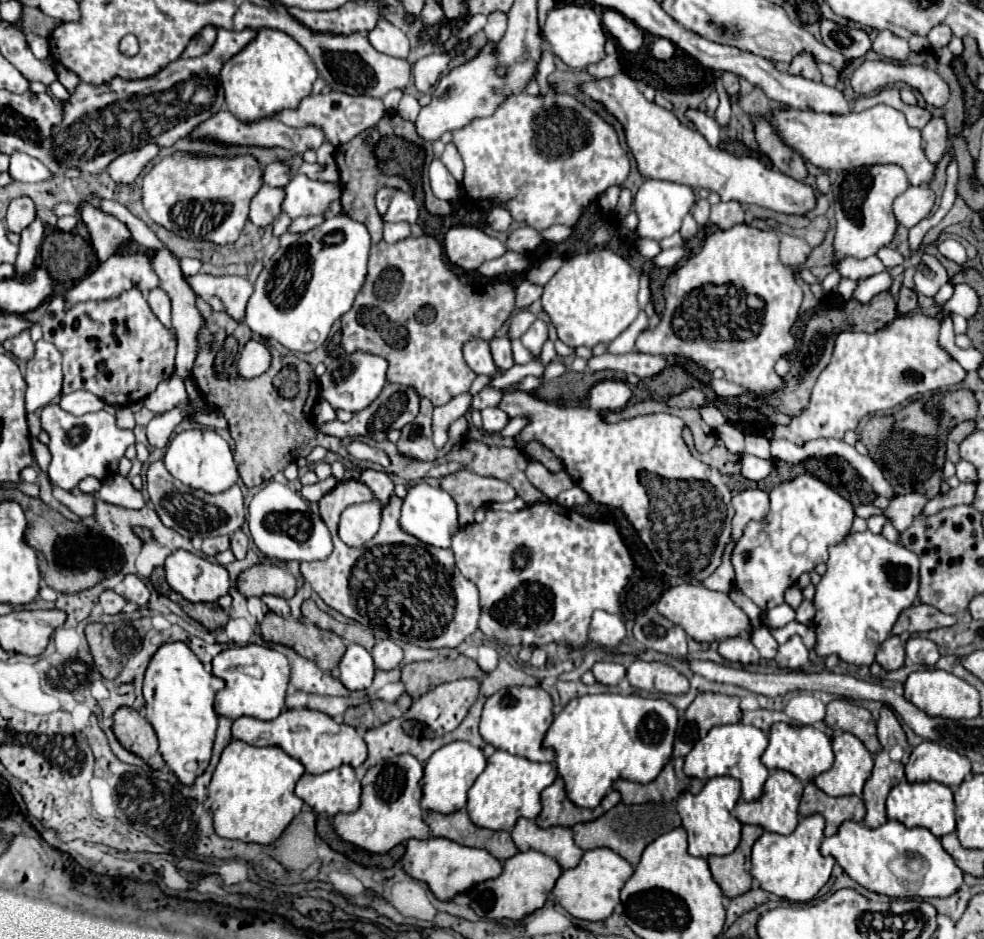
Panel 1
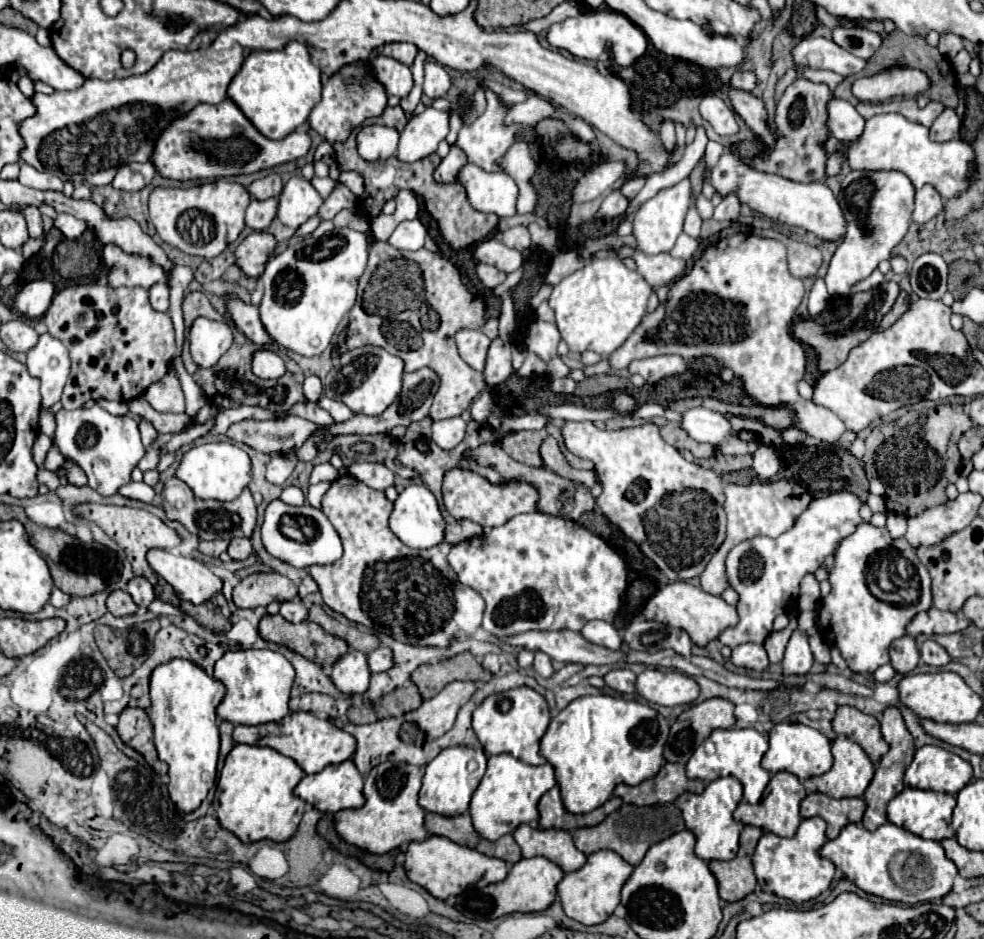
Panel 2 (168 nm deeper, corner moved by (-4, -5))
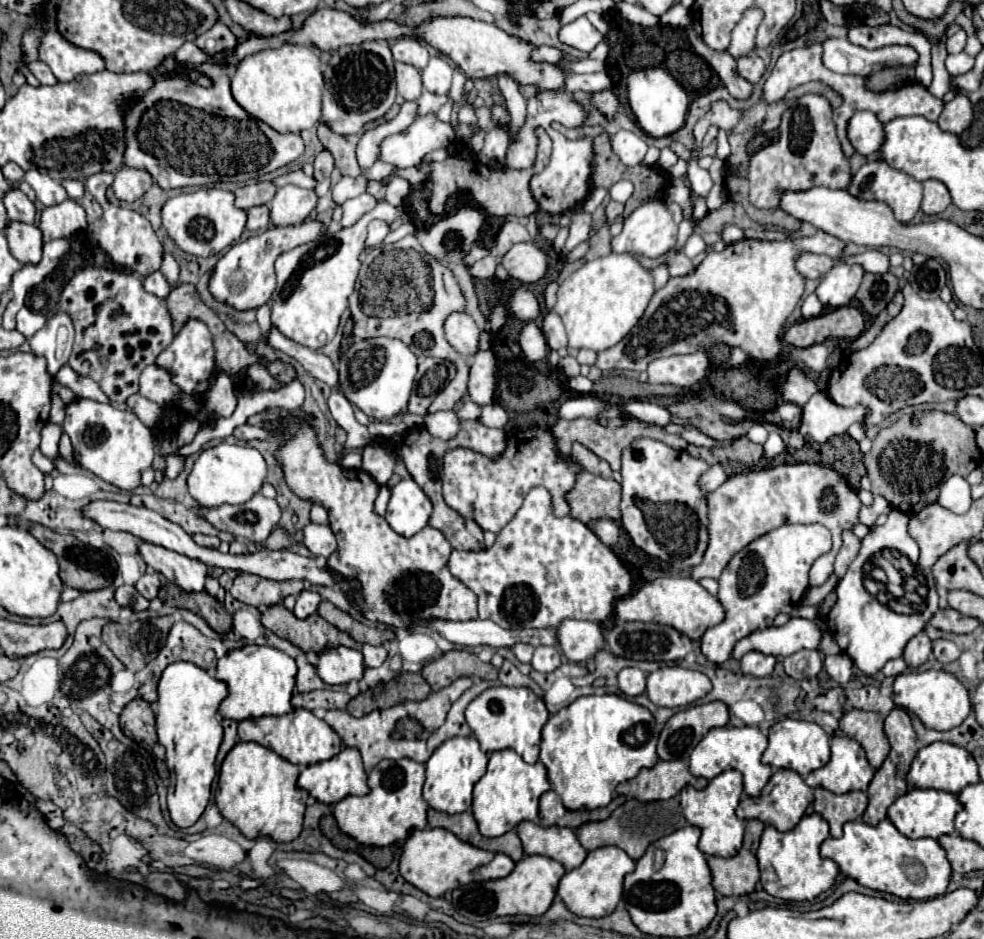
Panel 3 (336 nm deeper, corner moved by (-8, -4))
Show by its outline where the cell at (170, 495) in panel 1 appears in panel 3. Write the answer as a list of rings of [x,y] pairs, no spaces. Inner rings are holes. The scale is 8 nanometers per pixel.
[[[260,493],[242,505],[196,505],[196,509],[218,531],[232,533],[234,537],[246,537],[252,543],[262,543],[280,519],[278,503],[274,499],[262,497]]]

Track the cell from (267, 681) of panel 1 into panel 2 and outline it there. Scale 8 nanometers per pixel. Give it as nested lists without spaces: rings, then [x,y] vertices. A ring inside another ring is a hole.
[[[236,650],[226,652],[214,666],[214,678],[226,686],[226,696],[216,708],[222,720],[232,724],[266,724],[282,720],[288,710],[290,688],[294,682],[292,664],[272,650]]]

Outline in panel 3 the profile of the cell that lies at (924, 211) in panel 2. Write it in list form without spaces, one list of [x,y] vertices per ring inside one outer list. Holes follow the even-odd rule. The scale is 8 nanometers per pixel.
[[[928,179],[924,181],[924,199],[922,199],[922,211],[926,215],[938,215],[942,213],[948,205],[952,203],[950,193],[946,189],[944,183],[936,181],[936,179]]]

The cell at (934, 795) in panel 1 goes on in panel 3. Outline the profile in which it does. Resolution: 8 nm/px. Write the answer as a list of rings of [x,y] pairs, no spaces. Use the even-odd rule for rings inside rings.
[[[910,789],[902,797],[898,797],[890,809],[888,809],[888,819],[896,825],[896,829],[910,837],[910,839],[920,839],[920,837],[932,837],[938,839],[940,835],[954,833],[954,815],[962,809],[960,801],[956,795],[948,791],[938,791],[938,789]]]

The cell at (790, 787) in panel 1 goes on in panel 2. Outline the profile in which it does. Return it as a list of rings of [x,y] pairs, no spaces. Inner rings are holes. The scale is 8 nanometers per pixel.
[[[776,772],[766,790],[764,790],[764,796],[758,804],[748,804],[746,800],[742,800],[734,812],[734,818],[742,824],[750,824],[750,826],[758,826],[762,830],[768,830],[776,836],[782,836],[782,838],[790,838],[796,834],[798,826],[800,826],[800,802],[804,800],[806,796],[806,790],[802,786],[802,782],[790,774],[790,772]]]

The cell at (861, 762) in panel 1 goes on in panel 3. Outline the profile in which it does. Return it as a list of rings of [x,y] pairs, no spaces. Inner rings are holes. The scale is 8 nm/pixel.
[[[848,735],[832,737],[832,757],[822,767],[812,771],[806,777],[808,787],[824,787],[836,795],[848,791],[866,791],[868,783],[872,781],[876,769],[868,763],[864,749],[858,741],[850,739]]]

